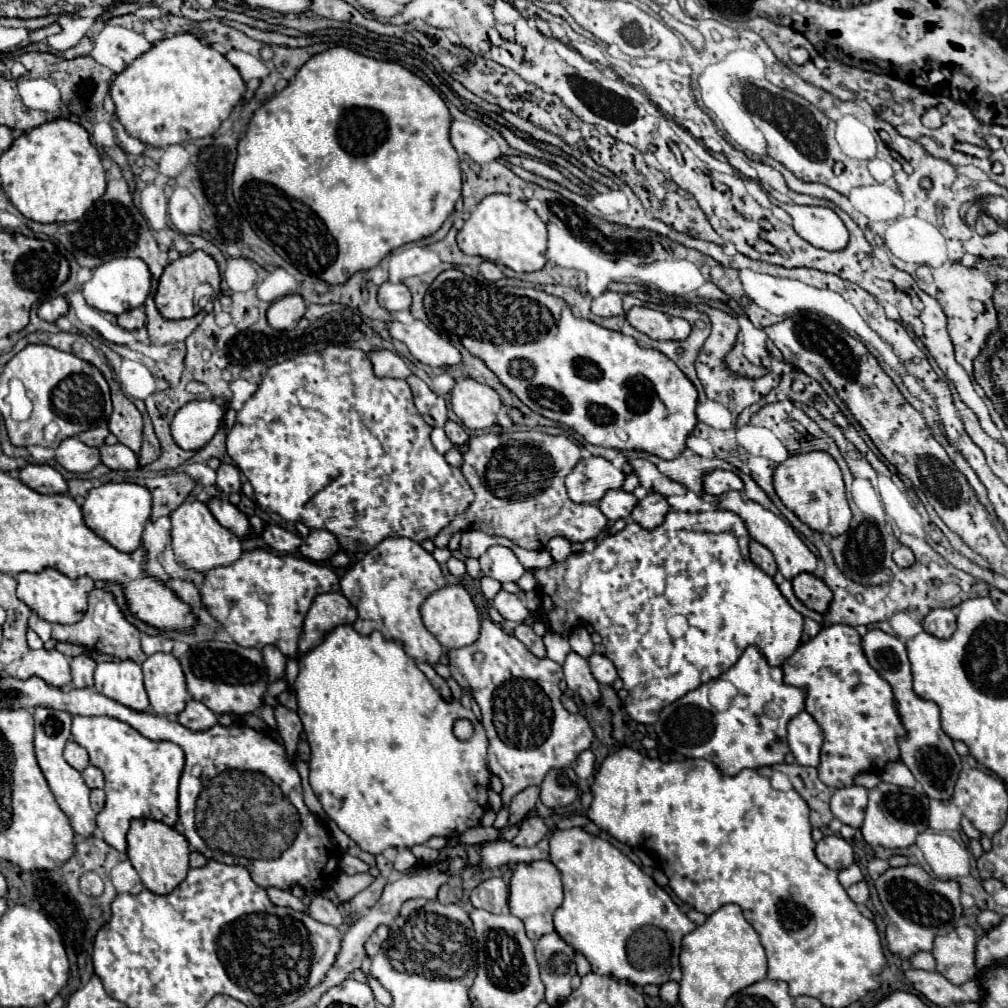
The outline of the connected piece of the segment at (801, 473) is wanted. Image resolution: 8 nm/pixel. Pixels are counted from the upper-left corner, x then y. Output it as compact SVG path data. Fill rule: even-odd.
M810 451L790 455L774 469L774 489L782 503L810 529L830 537L842 535L848 529L852 513L846 499L846 487L842 481L842 471L830 453Z

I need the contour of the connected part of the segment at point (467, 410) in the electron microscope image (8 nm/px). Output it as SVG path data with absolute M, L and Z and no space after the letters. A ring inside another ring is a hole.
M456 379L450 391L452 411L468 429L486 429L496 423L496 415L502 407L498 393L474 379Z

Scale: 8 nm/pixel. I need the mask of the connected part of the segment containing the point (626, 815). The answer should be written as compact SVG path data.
M622 747L620 751L608 755L602 761L600 769L594 775L592 795L594 795L594 801L592 801L590 811L588 811L590 821L594 821L602 831L608 831L620 843L626 843L626 845L632 845L632 847L642 847L642 849L650 851L660 861L664 873L668 875L668 883L670 883L672 891L684 903L690 903L696 911L700 911L704 915L712 915L714 911L718 911L726 903L738 903L742 907L744 917L758 931L760 941L762 941L762 945L766 949L766 955L768 955L768 979L786 981L788 987L790 987L790 995L792 997L810 995L810 997L816 997L818 1001L822 1001L824 1007L848 1007L852 1001L860 999L868 991L878 989L878 981L874 979L874 975L878 975L884 969L886 959L884 959L884 953L882 953L882 947L880 947L880 937L878 937L876 925L858 911L856 903L852 903L852 899L848 897L846 889L838 883L838 871L828 869L824 863L820 863L816 859L816 855L814 855L814 839L810 835L810 821L808 821L808 811L810 809L794 789L788 791L788 793L776 791L776 789L772 789L770 781L766 777L758 775L754 769L744 769L738 775L730 777L730 775L720 773L706 759L686 759L686 761L662 763L660 759L650 759L650 757L642 755L640 751L636 751L632 747Z

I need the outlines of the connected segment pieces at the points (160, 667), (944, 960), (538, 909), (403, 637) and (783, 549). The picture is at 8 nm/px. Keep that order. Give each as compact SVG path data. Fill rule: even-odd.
M156 653L142 663L144 687L150 697L152 711L158 715L180 713L188 701L186 679L180 661L174 655Z
M956 927L952 933L934 941L932 955L938 963L936 969L954 985L962 985L976 977L974 951L976 933L970 927Z
M532 861L532 863L518 863L512 879L510 879L510 913L516 915L518 919L522 919L524 927L526 927L526 935L532 941L538 941L540 937L548 935L554 931L554 911L556 907L560 907L560 903L564 901L564 893L562 893L562 877L560 871L554 867L554 863L550 861Z
M388 537L378 543L368 555L358 561L340 581L342 595L358 609L354 629L362 635L380 631L386 639L400 641L406 655L430 665L438 663L444 649L436 637L424 627L420 617L420 605L424 599L446 585L444 575L436 559L424 551L418 543L404 537Z
M724 491L724 495L702 493L702 501L714 505L716 509L726 509L726 511L732 511L738 517L742 517L742 521L746 523L746 529L748 529L750 537L756 539L758 543L762 543L764 547L768 547L774 553L776 563L778 563L778 571L782 573L782 577L792 579L792 577L796 577L802 571L814 573L818 559L814 557L814 553L804 545L804 541L796 535L796 531L782 517L774 515L772 511L768 511L766 507L762 507L760 503L756 503L752 499L744 499L740 491Z

